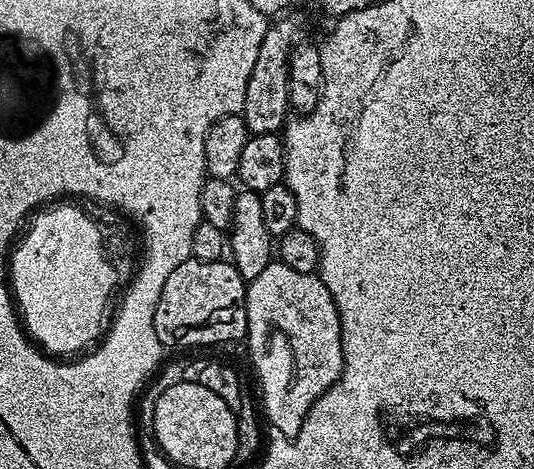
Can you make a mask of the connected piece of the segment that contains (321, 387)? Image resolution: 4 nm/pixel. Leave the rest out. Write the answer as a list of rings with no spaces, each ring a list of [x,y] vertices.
[[[279,262],[268,264],[258,278],[247,281],[244,301],[248,323],[246,345],[260,383],[264,412],[273,429],[293,438],[310,406],[344,369],[336,303],[319,275],[302,274]]]

